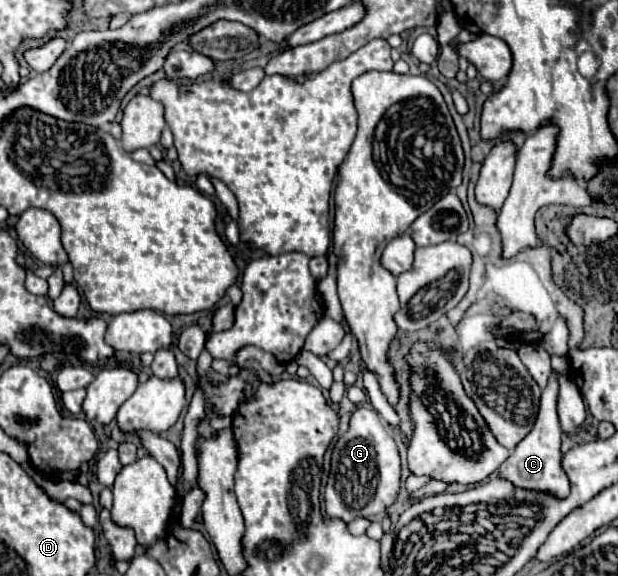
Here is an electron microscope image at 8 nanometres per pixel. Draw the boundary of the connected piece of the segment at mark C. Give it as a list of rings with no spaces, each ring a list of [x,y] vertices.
[[[555,372],[549,380],[549,386],[543,390],[541,404],[539,404],[539,414],[535,420],[533,430],[517,444],[517,448],[511,452],[511,456],[499,466],[499,478],[509,480],[517,488],[525,490],[539,490],[539,492],[549,492],[557,500],[565,500],[571,492],[569,478],[561,466],[563,454],[561,454],[561,424],[557,418],[557,382],[555,382]]]

